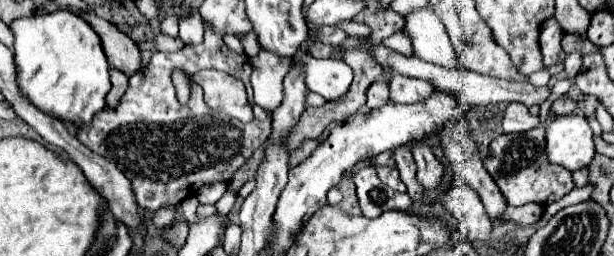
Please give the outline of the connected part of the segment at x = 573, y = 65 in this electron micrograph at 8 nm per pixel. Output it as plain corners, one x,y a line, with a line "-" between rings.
573,52
565,60
565,78
573,80
579,70
581,70
581,54
579,52

